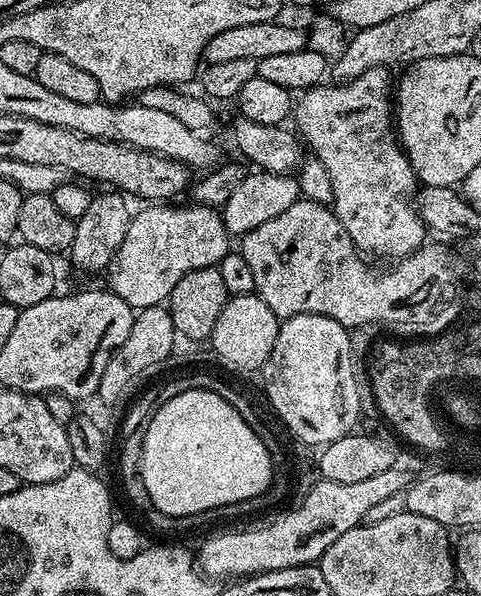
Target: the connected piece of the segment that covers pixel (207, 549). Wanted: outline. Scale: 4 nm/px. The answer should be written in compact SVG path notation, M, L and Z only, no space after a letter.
M389 468L361 482L319 479L318 484L312 485L310 493L303 498L302 505L284 513L279 520L263 528L242 528L239 532L222 532L219 536L208 537L202 549L196 552L197 563L201 571L211 578L245 578L258 572L284 570L321 561L328 546L332 546L340 534L348 534L348 530L363 523L372 506L392 498L392 494L405 493L412 476L401 472L400 468Z

